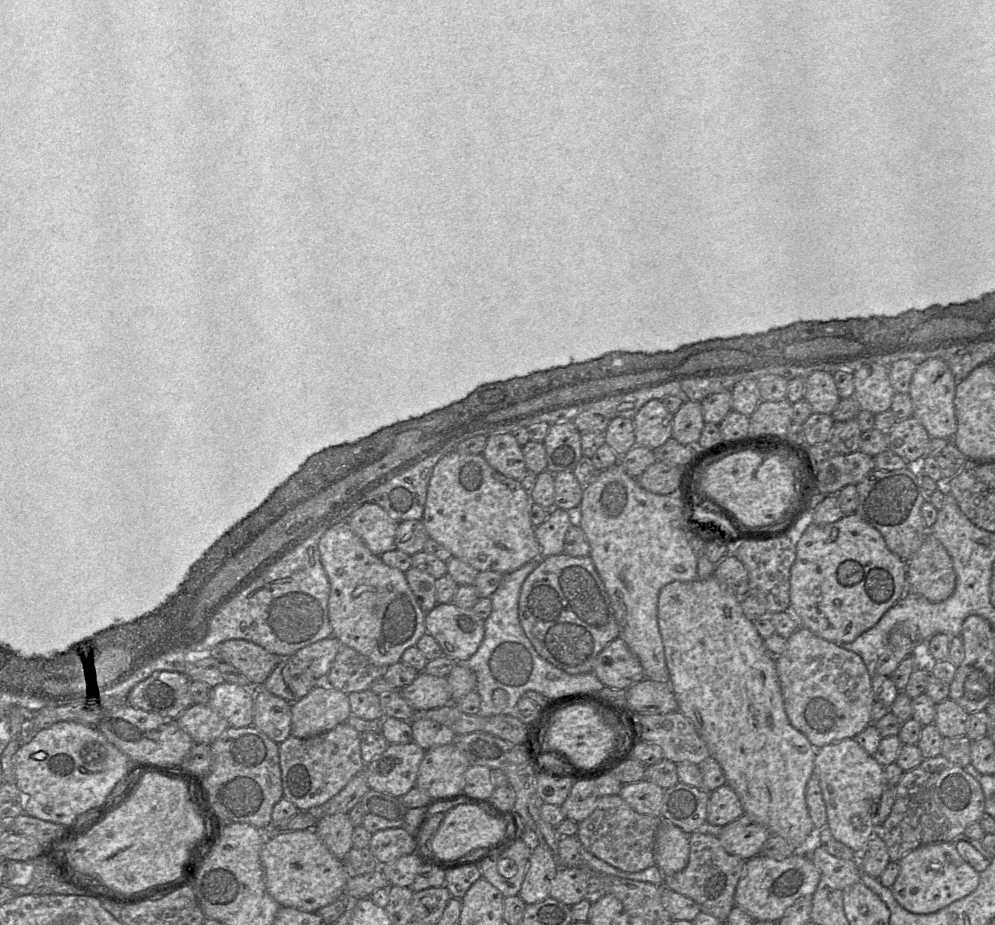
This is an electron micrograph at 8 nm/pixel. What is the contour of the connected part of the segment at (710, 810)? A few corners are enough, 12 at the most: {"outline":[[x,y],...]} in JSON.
{"outline":[[729,785],[709,794],[706,822],[723,827],[743,814]]}

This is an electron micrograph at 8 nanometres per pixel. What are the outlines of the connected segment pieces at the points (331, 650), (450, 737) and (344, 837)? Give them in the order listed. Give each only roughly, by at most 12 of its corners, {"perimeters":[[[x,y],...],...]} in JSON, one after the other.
{"perimeters":[[[334,636],[293,656],[324,681],[342,644]],[[433,720],[411,722],[413,742],[425,751],[455,742]],[[348,813],[323,817],[314,830],[329,851],[343,860],[352,848]]]}

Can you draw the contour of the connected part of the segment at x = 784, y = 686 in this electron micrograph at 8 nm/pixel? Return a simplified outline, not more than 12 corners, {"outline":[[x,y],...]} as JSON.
{"outline":[[800,626],[776,670],[814,748],[872,724],[874,673]]}

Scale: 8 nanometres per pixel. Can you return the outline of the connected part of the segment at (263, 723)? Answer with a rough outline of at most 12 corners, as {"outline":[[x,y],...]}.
{"outline":[[256,688],[253,725],[280,744],[292,703]]}

